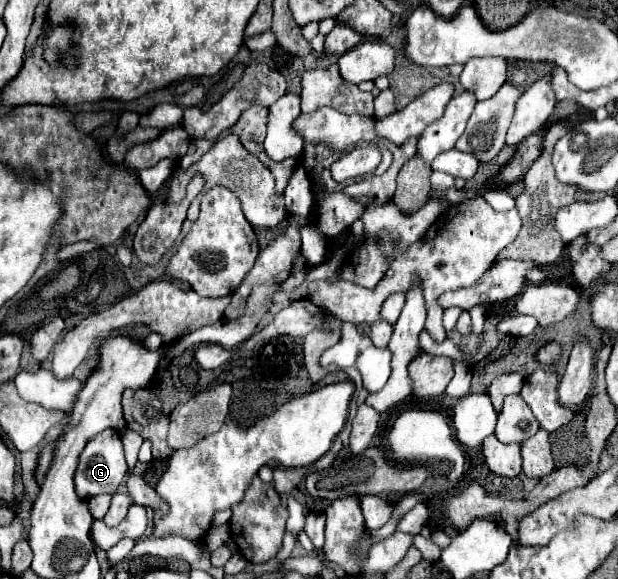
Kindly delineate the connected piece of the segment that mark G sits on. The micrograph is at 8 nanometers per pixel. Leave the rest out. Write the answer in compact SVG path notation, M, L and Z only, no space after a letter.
M105 430L85 446L75 474L75 490L83 500L89 500L97 494L113 494L117 486L123 482L125 474L127 474L127 462L123 456L123 444L121 444L119 432Z

